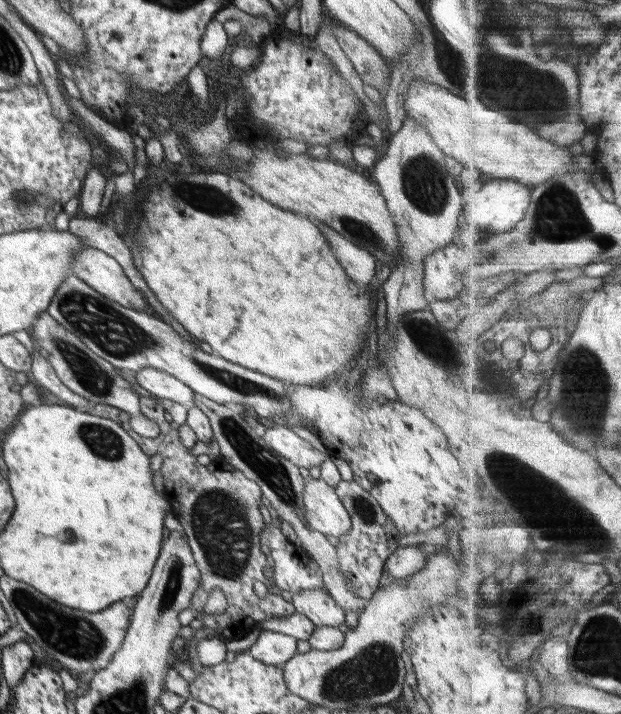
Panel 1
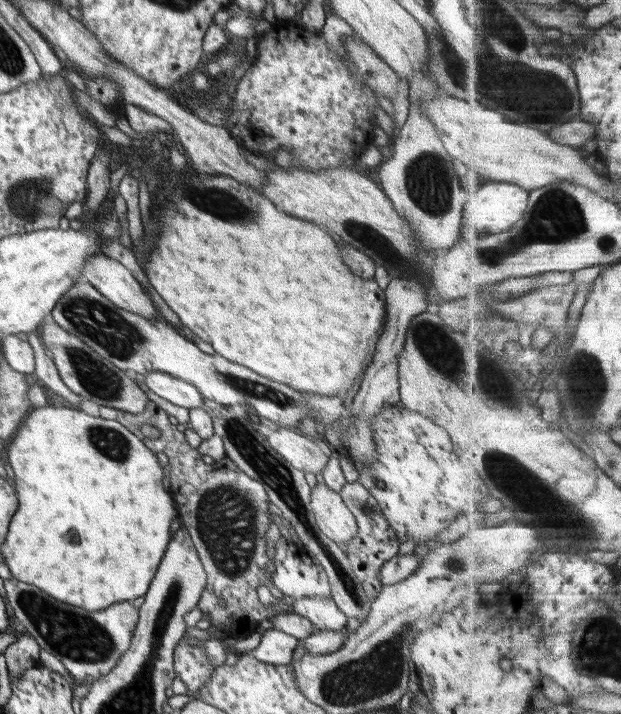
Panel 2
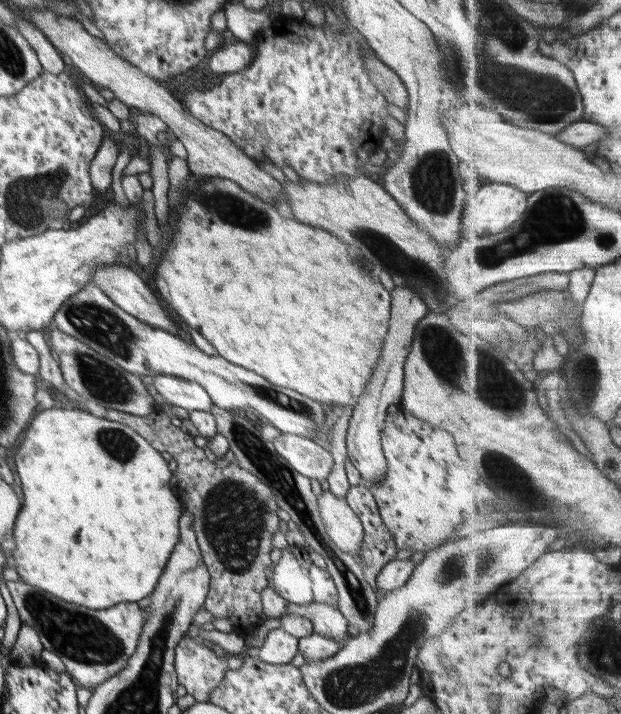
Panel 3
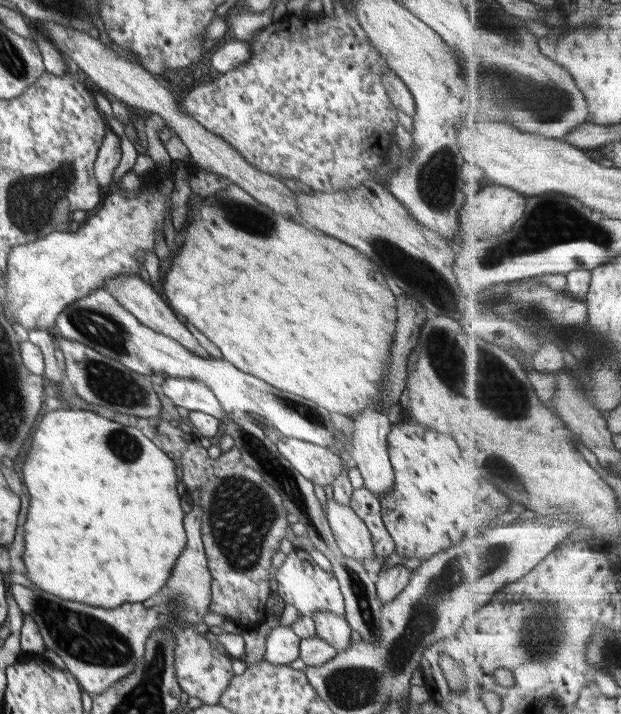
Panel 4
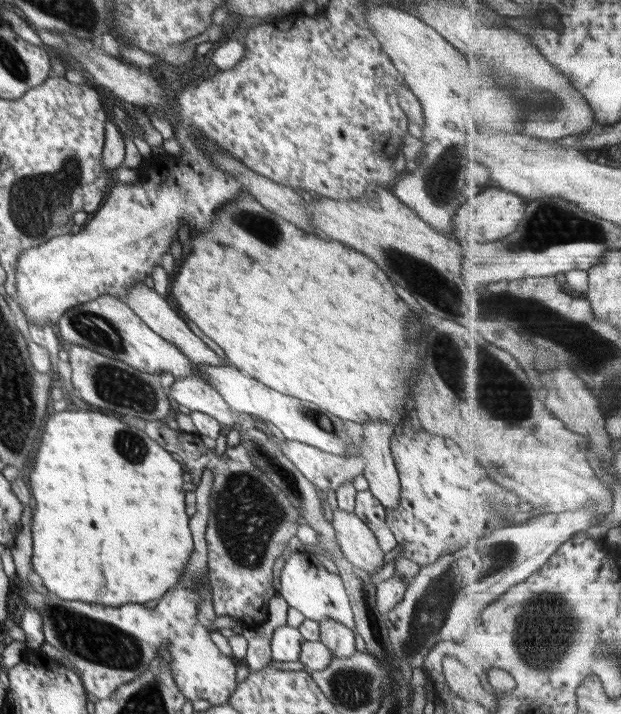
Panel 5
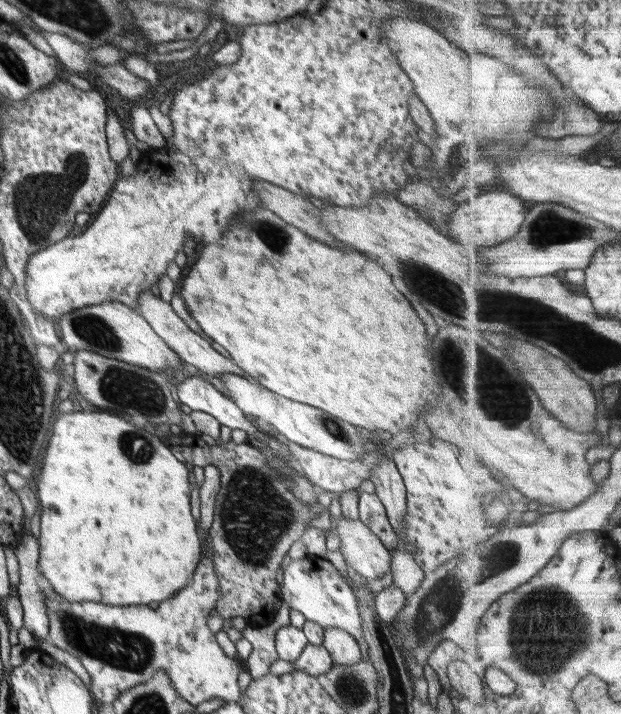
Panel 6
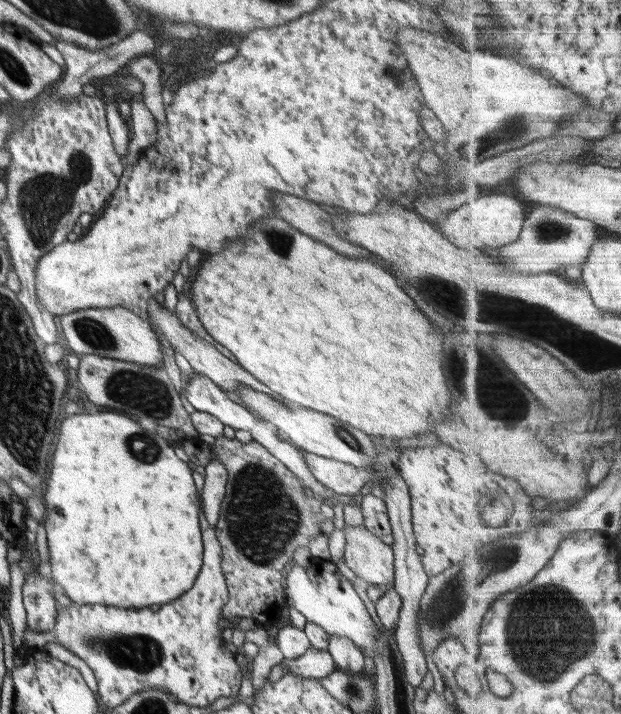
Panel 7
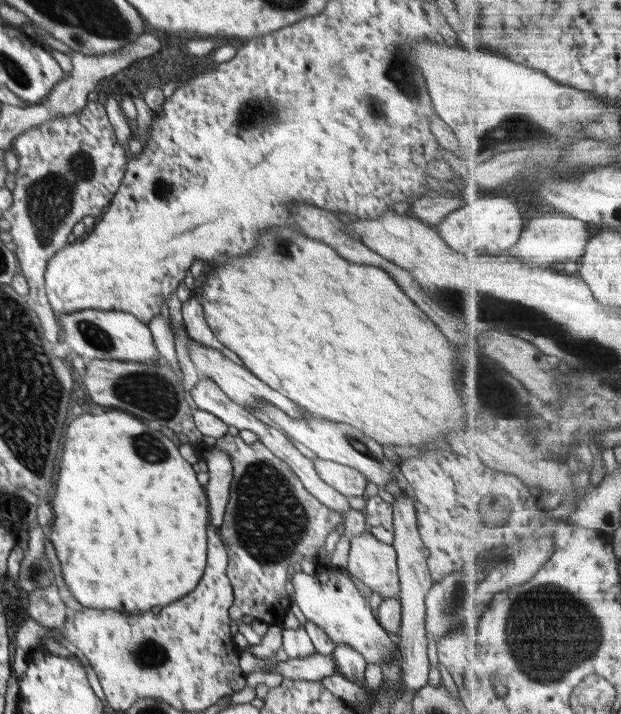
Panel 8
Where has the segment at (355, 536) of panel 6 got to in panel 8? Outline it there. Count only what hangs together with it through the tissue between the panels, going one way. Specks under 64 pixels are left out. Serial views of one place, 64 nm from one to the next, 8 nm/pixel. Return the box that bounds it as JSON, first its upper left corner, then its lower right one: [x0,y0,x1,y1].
[347,530,400,599]

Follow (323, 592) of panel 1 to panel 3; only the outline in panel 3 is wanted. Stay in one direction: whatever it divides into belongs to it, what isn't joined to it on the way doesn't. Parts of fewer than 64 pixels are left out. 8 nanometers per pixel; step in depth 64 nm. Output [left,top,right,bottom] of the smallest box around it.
[287,602,350,645]

